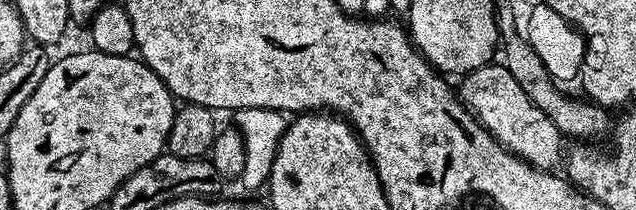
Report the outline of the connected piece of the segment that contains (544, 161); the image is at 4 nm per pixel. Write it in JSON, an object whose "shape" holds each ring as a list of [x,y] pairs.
{"shape":[[[490,64],[483,68],[475,68],[464,75],[460,82],[461,103],[481,123],[482,128],[491,132],[491,136],[500,146],[511,151],[516,158],[530,162],[536,170],[552,171],[562,165],[563,135],[559,132],[559,128],[551,124],[543,108],[535,108],[535,104],[531,104],[531,96],[527,96],[527,92],[519,88],[519,80],[515,80],[515,76],[507,72],[504,64]]]}

